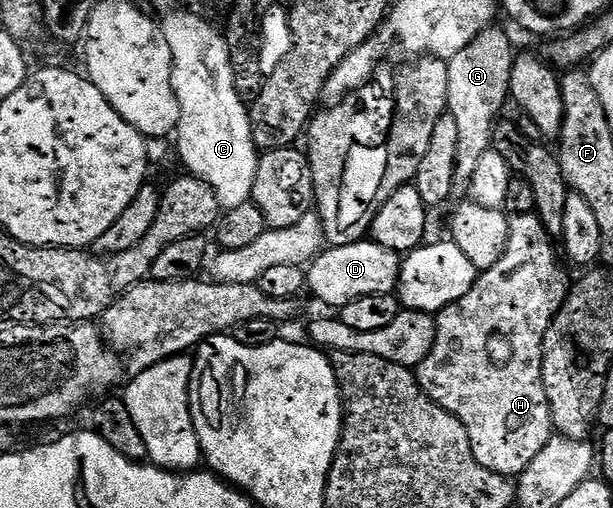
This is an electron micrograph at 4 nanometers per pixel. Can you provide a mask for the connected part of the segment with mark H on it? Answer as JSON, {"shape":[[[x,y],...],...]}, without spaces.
{"shape":[[[538,214],[515,216],[510,225],[510,241],[502,261],[498,261],[498,265],[494,265],[489,271],[479,272],[477,281],[470,289],[470,293],[466,293],[466,297],[462,297],[457,303],[452,303],[439,312],[436,327],[436,346],[433,347],[431,354],[426,357],[426,361],[420,364],[418,368],[420,385],[428,392],[428,396],[440,407],[454,413],[454,417],[458,417],[462,421],[462,425],[466,425],[478,465],[482,465],[499,475],[519,477],[528,468],[530,461],[534,461],[534,457],[538,457],[538,453],[542,453],[546,441],[550,441],[554,434],[550,401],[546,397],[546,385],[544,384],[544,338],[548,335],[550,325],[556,320],[560,306],[568,298],[570,279],[564,276],[564,271],[560,268],[559,261],[556,260],[556,251],[552,248],[552,241],[554,241],[553,236],[544,227],[544,223],[540,220]]]}

